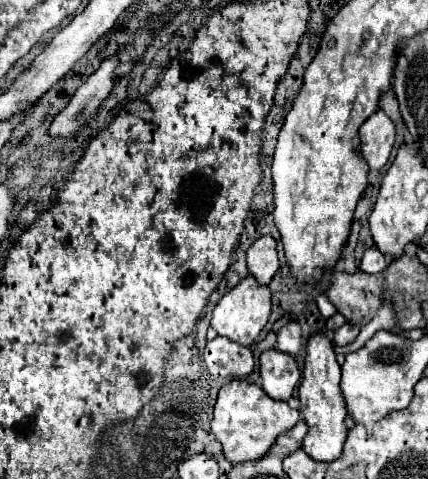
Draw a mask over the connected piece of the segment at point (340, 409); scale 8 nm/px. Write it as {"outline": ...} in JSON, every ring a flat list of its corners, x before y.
{"outline":[[312,334,306,346,306,364,302,372,304,380,298,388,300,394,300,412,308,424,308,434,302,442,302,450,318,460,318,462,332,462,342,454,348,428,344,426,346,408,340,394,340,364,336,362,336,354,332,350,330,340,324,334]]}

